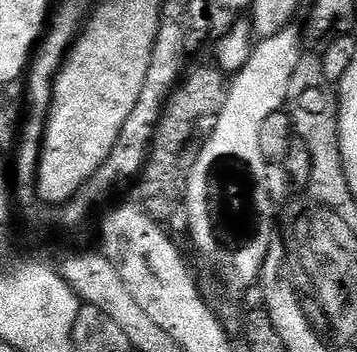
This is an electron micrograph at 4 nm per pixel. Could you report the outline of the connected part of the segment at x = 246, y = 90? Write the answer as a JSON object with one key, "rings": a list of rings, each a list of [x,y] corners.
{"rings":[[[294,28],[264,38],[252,49],[247,63],[232,77],[235,78],[232,82],[230,79],[226,87],[227,99],[221,108],[221,116],[217,120],[215,131],[207,137],[201,152],[195,158],[189,189],[185,195],[185,207],[192,214],[191,238],[204,259],[215,254],[215,242],[211,242],[211,226],[207,226],[207,170],[211,170],[211,162],[215,162],[215,158],[223,158],[223,154],[228,152],[238,159],[242,150],[258,151],[258,130],[269,116],[286,107],[289,80],[304,50],[304,39],[300,31],[298,34]]]}

